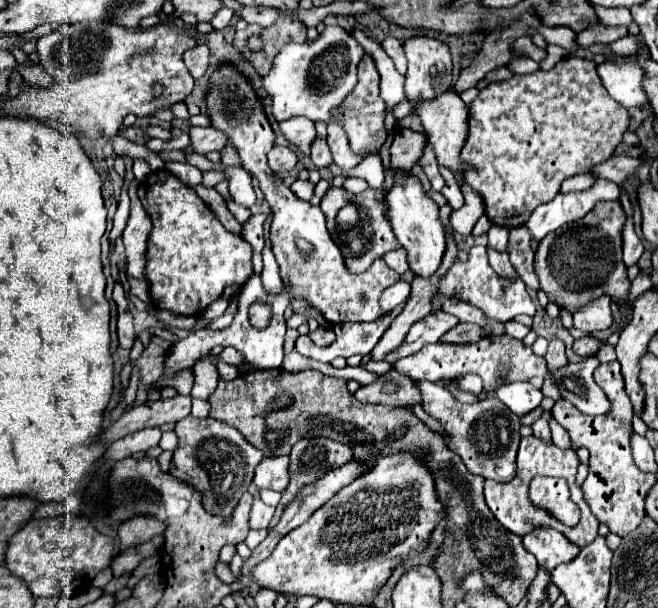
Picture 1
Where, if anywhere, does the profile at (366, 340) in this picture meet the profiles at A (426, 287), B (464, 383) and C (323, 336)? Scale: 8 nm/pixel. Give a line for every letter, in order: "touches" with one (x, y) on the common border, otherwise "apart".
A: touches (385, 331)
B: apart
C: touches (326, 345)

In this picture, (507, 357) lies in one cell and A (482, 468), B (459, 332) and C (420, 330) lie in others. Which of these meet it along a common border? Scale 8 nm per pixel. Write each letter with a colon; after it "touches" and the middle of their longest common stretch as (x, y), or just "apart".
A: touches (428, 381)
B: touches (460, 344)
C: touches (415, 352)

